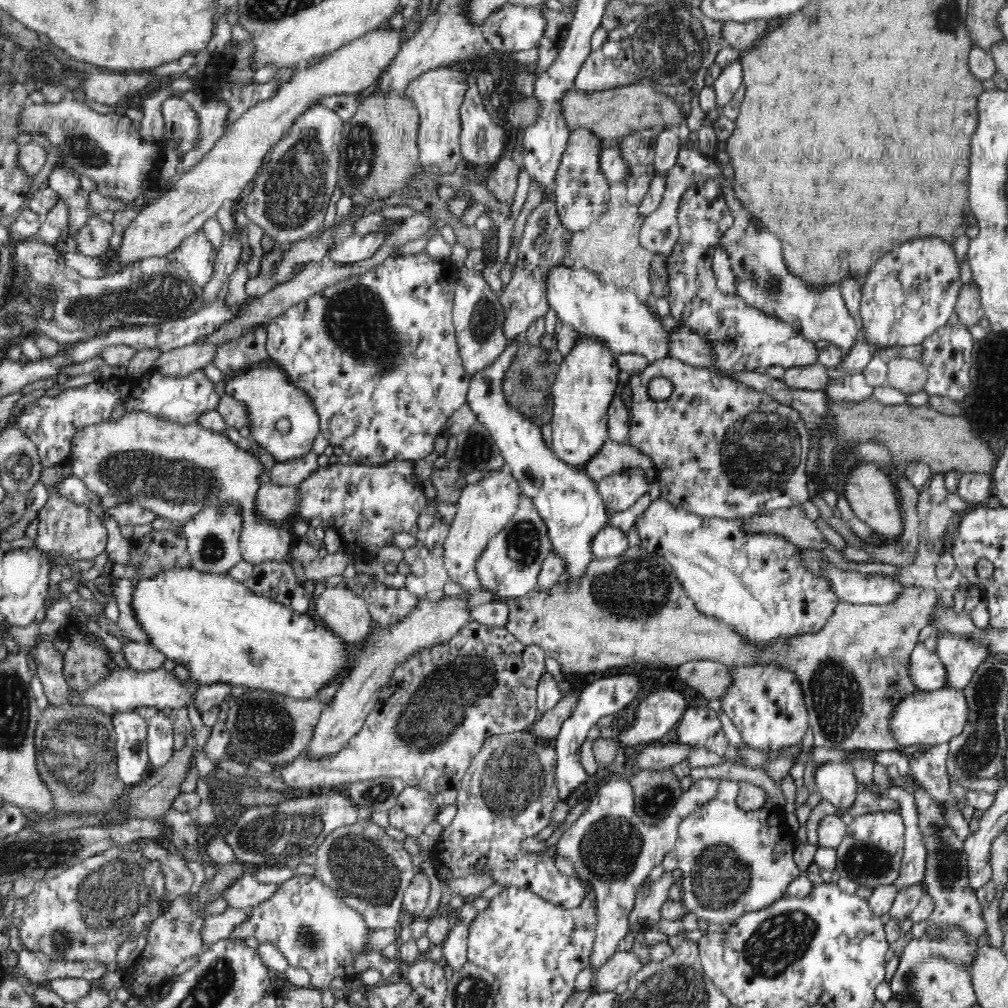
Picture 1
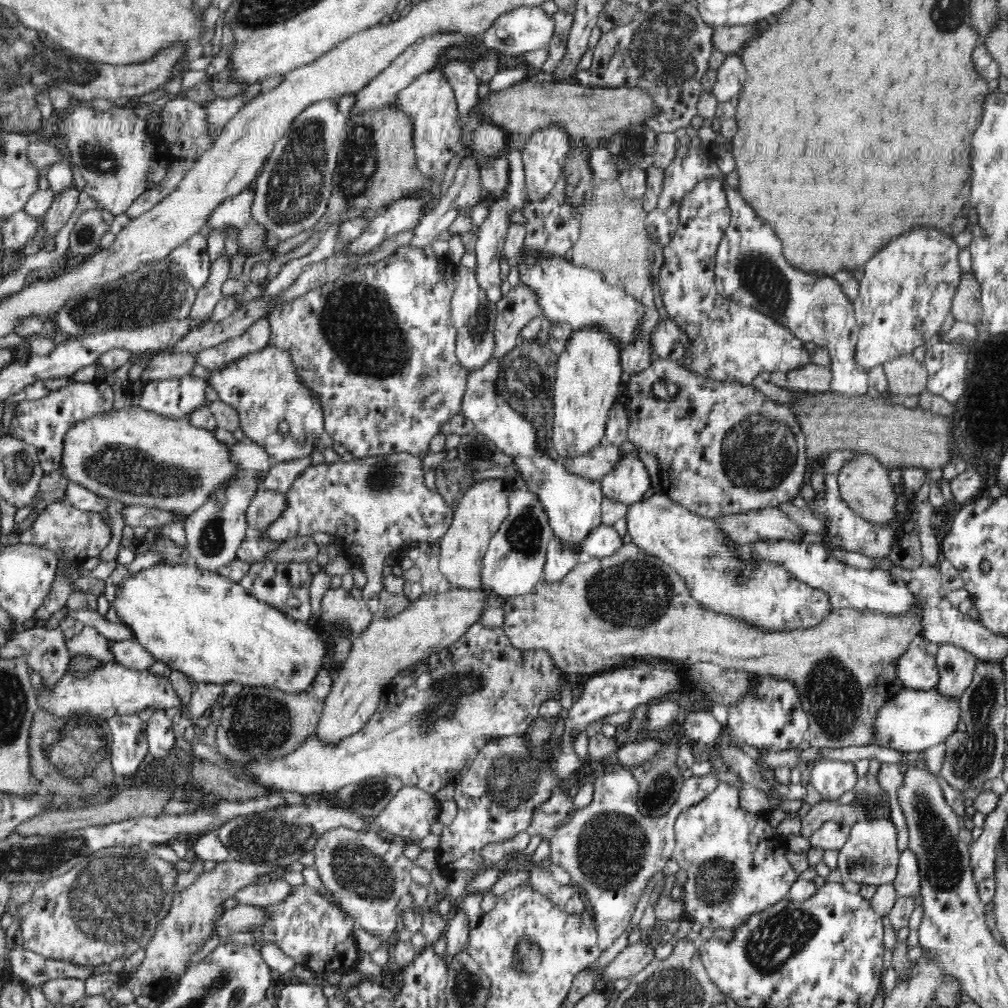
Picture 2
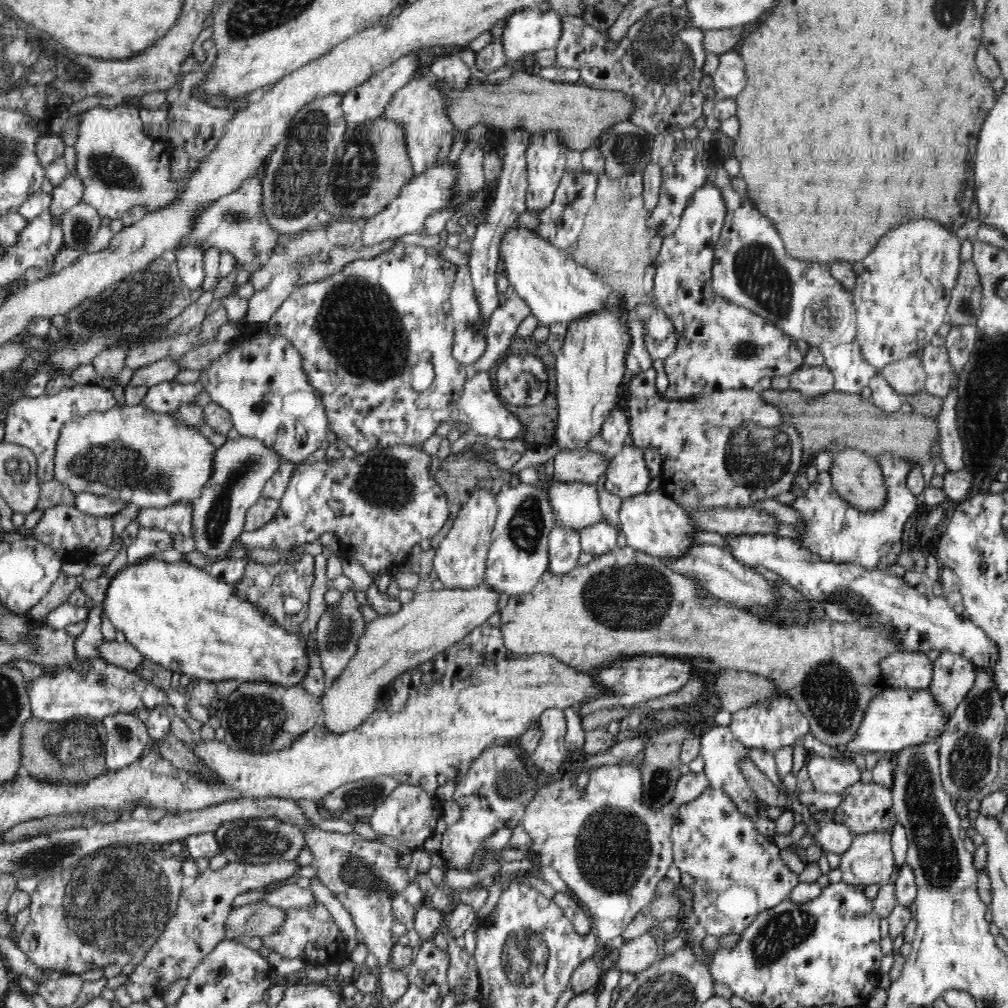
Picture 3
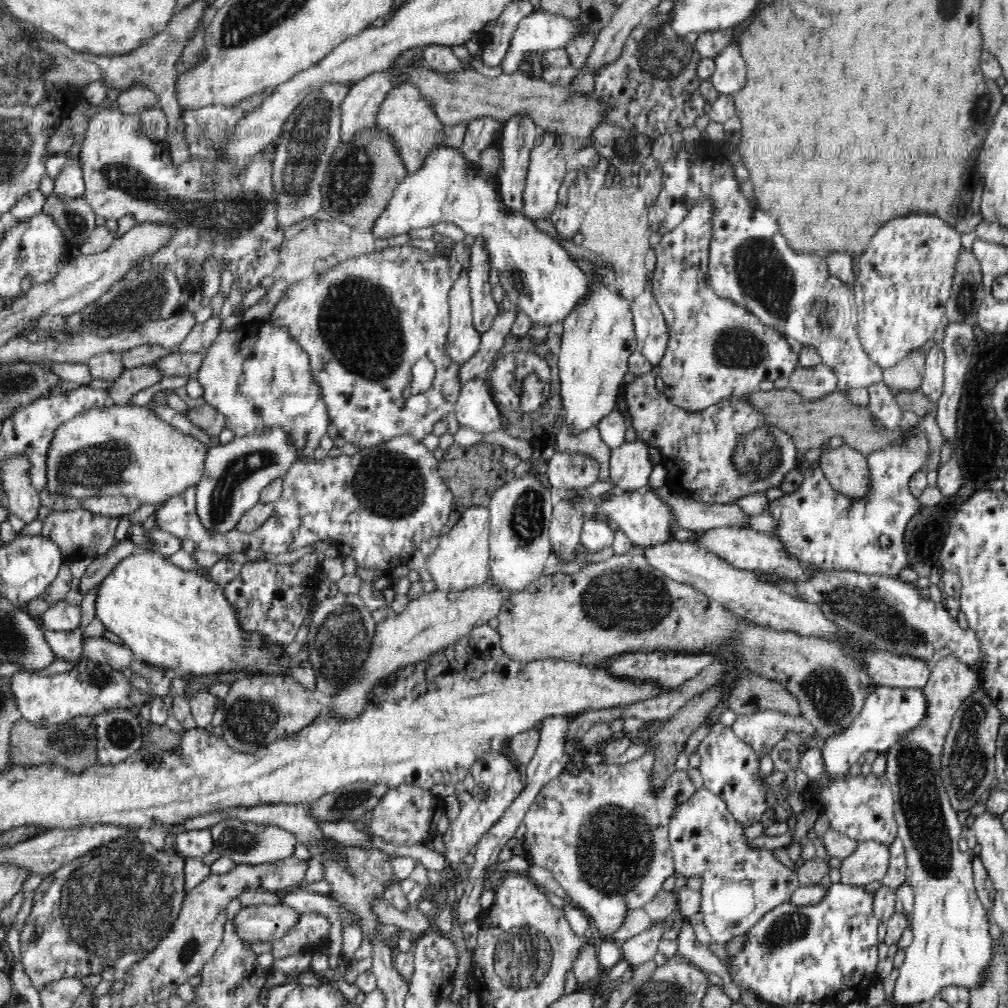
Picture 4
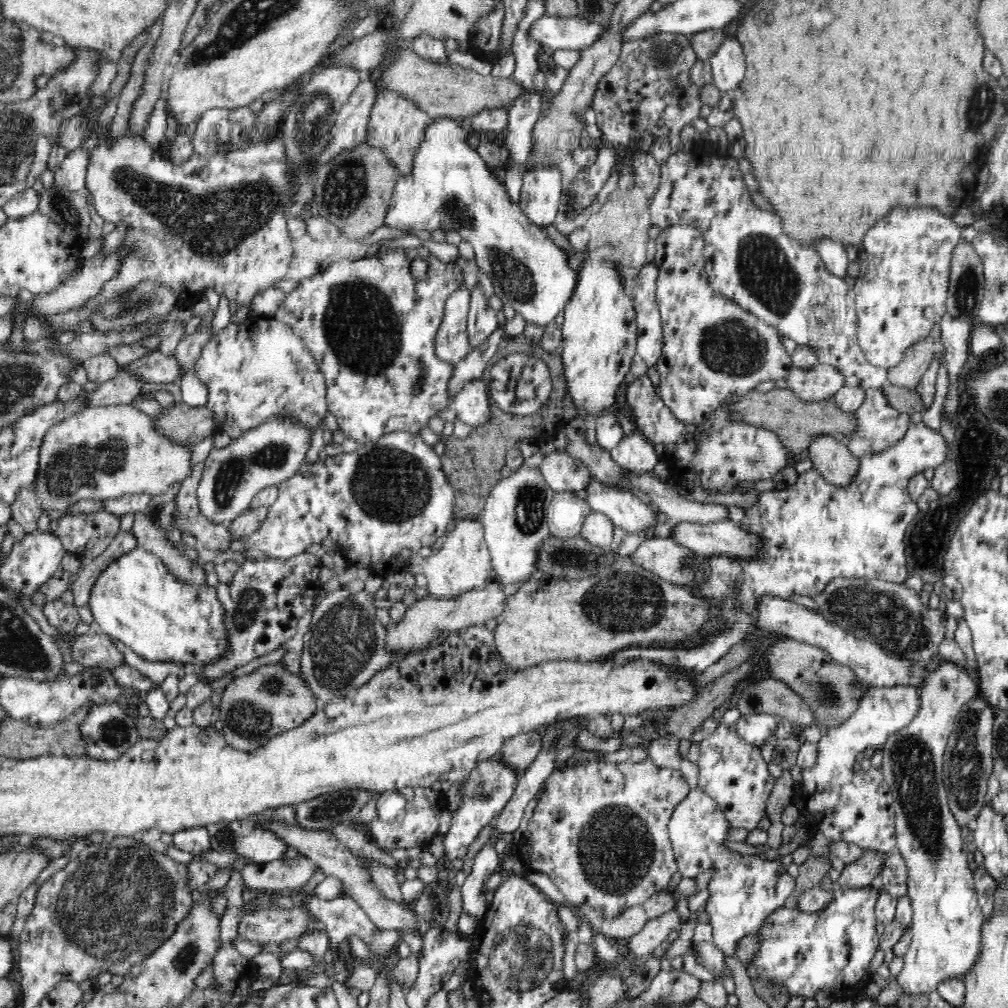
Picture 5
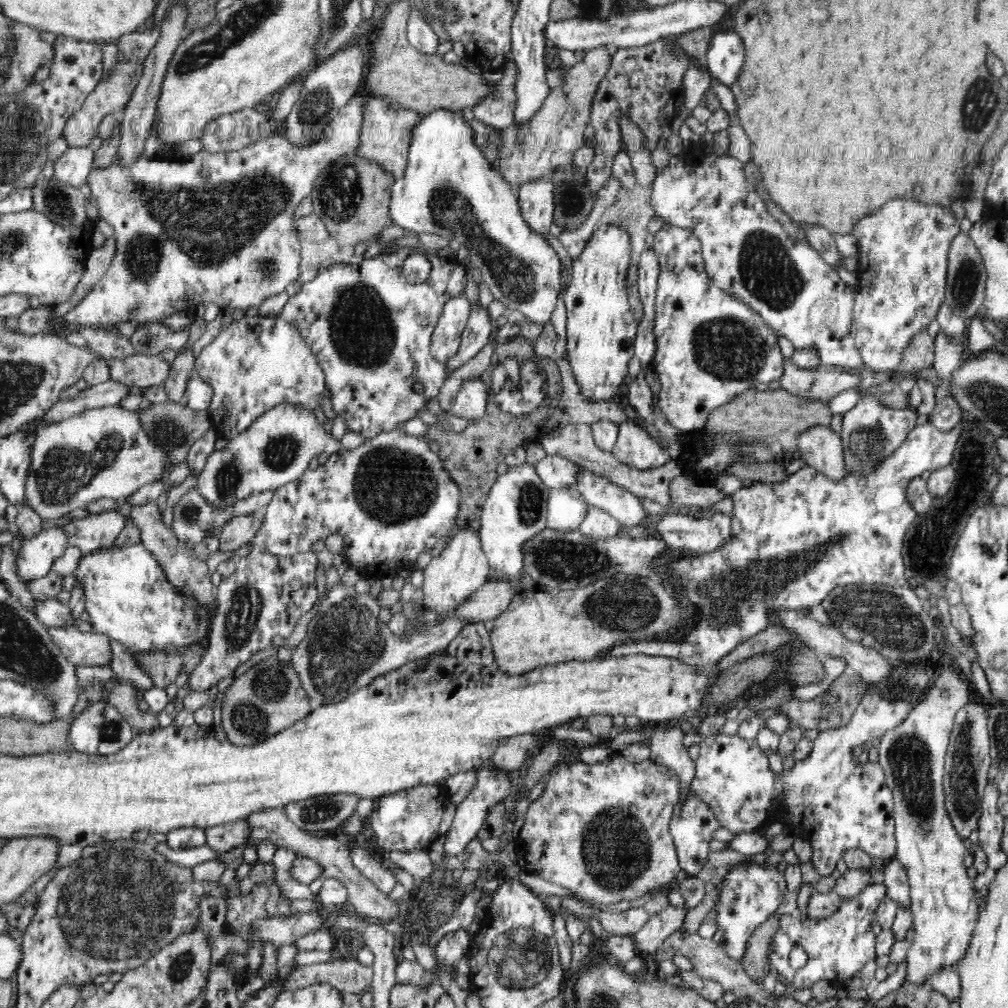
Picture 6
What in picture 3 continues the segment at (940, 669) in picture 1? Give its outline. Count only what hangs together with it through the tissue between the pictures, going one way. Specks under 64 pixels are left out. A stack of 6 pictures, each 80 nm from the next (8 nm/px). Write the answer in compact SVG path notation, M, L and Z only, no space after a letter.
M900 650L899 652L890 653L878 662L878 667L880 667L882 680L888 686L898 689L928 689L932 680L933 662L928 659L928 654L918 651Z

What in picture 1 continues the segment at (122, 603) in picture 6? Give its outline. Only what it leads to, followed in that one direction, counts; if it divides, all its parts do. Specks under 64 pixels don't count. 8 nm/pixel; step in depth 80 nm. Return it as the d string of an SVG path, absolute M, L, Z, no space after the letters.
M190 566L182 569L173 567L172 570L164 570L162 573L156 574L156 577L140 578L140 582L134 584L134 594L131 594L130 606L136 621L140 623L140 627L146 633L146 642L164 654L166 659L175 662L175 666L184 665L188 669L191 678L199 684L220 683L244 686L250 690L270 690L276 694L282 694L284 697L308 699L316 697L316 693L320 688L324 688L328 682L336 680L338 674L344 672L346 664L348 664L348 644L344 644L332 629L324 628L322 624L316 624L316 617L312 613L296 613L296 610L292 610L282 603L254 594L244 583L237 581L228 573L222 575L200 573L200 571L196 571Z

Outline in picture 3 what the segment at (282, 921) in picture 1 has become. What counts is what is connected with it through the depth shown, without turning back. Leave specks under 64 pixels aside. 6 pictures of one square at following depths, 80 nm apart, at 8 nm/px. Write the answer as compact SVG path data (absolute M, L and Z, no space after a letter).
M322 905L314 906L310 910L297 910L290 908L288 918L276 934L262 938L264 946L274 950L279 956L290 959L300 959L310 964L320 964L326 967L328 964L346 960L345 941L340 928L332 919L330 912Z

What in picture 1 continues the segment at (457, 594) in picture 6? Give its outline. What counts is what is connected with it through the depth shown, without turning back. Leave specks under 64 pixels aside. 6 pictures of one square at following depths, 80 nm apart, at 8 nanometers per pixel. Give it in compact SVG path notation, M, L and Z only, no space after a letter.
M490 472L490 476L482 478L476 484L467 485L462 490L454 521L444 540L443 550L440 552L448 572L448 580L457 582L470 594L481 589L476 573L476 562L484 554L488 541L494 538L514 516L521 494L521 485L514 480L513 476L508 476L504 472Z

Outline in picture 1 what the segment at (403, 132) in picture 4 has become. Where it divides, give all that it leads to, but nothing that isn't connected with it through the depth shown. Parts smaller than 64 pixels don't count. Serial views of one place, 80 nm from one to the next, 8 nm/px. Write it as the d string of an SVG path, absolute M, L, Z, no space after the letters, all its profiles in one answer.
M440 67L425 74L420 74L420 77L417 77L403 90L408 101L412 102L412 105L416 106L416 111L418 111L417 145L419 162L422 163L422 169L432 171L432 173L451 174L456 171L458 162L462 160L461 144L459 143L461 139L460 106L468 89L467 84L465 84L465 74L468 73L462 70L450 70L447 67Z

